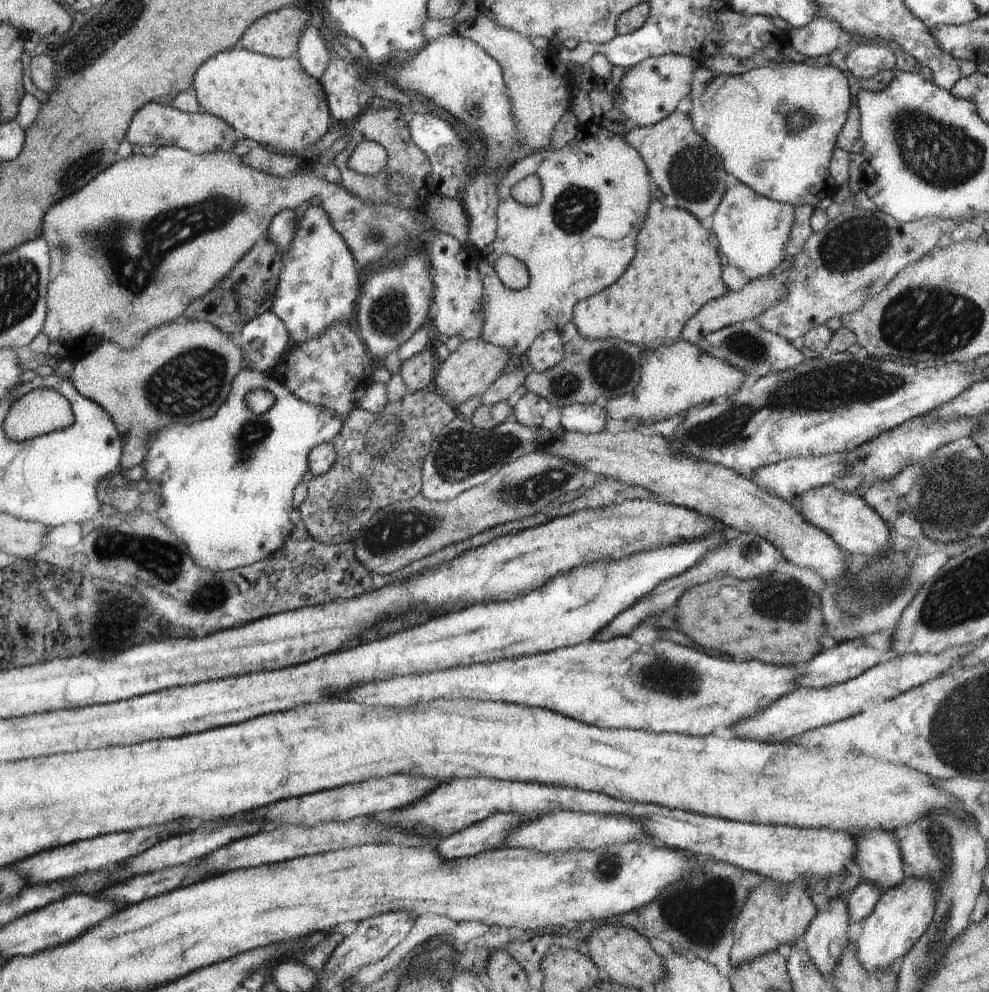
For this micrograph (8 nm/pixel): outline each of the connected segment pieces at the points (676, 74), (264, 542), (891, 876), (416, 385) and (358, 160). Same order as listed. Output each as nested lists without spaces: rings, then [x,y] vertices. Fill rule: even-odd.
[[[677,53],[649,57],[628,69],[613,91],[612,100],[614,108],[624,116],[622,126],[627,132],[638,127],[650,127],[675,112],[680,100],[691,93],[692,79],[697,69],[698,62]]]
[[[244,368],[234,378],[230,393],[226,401],[220,406],[217,414],[214,414],[210,419],[200,420],[190,425],[176,424],[176,426],[166,426],[166,428],[162,428],[157,434],[152,434],[148,444],[150,448],[148,448],[143,462],[145,466],[143,480],[147,481],[150,491],[158,494],[163,501],[161,508],[156,512],[155,516],[188,546],[194,562],[198,562],[198,566],[202,566],[202,568],[208,568],[208,570],[234,570],[234,568],[242,568],[242,566],[254,564],[254,562],[258,562],[258,560],[262,560],[262,558],[266,558],[266,556],[279,550],[285,539],[290,535],[294,526],[289,520],[290,512],[293,510],[293,491],[298,484],[304,482],[309,477],[309,453],[317,445],[328,443],[329,441],[332,442],[342,431],[342,426],[343,418],[333,411],[303,402],[295,398],[280,381],[268,375],[259,374]],[[255,389],[269,391],[275,397],[274,405],[265,414],[254,415],[246,407],[244,398],[248,392]]]
[[[875,829],[854,831],[853,835],[857,840],[854,864],[865,882],[888,891],[906,881],[901,850],[890,832]]]
[[[428,349],[402,363],[399,375],[408,393],[418,393],[432,387],[435,377],[433,357]]]
[[[364,140],[354,152],[352,152],[347,164],[352,171],[362,175],[378,175],[382,170],[389,170],[386,150],[372,140]]]

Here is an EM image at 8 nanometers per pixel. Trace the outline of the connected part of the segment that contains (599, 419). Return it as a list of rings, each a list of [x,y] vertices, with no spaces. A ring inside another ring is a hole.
[[[597,403],[572,404],[561,409],[561,426],[566,431],[586,435],[599,434],[607,429],[607,411]]]

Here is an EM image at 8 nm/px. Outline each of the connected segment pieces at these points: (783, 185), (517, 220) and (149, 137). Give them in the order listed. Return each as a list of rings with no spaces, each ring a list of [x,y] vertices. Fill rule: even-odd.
[[[813,61],[805,63],[789,62],[786,66],[782,67],[757,67],[745,74],[721,75],[720,77],[712,78],[712,81],[708,82],[707,88],[702,95],[693,100],[693,108],[688,116],[692,120],[697,134],[700,134],[702,138],[704,138],[706,142],[715,149],[715,152],[722,158],[724,169],[728,172],[728,175],[731,175],[737,182],[748,186],[751,190],[754,190],[754,192],[764,196],[765,198],[787,203],[794,207],[810,204],[810,206],[816,209],[818,207],[818,203],[825,198],[833,199],[839,188],[837,183],[834,181],[834,178],[829,174],[829,165],[833,151],[837,148],[838,134],[846,123],[851,108],[851,102],[852,98],[851,93],[849,92],[848,80],[846,79],[846,76],[838,70],[838,68],[829,64],[827,66],[816,65]],[[795,113],[801,113],[809,119],[809,123],[806,125],[806,128],[802,127],[798,130],[790,130],[790,128],[788,128],[788,118]]]
[[[595,121],[582,125],[578,129],[576,137],[566,144],[560,151],[550,150],[549,148],[548,150],[545,149],[536,151],[532,154],[518,156],[497,184],[497,198],[499,204],[495,211],[497,217],[496,239],[482,251],[473,251],[472,253],[473,264],[477,269],[479,280],[483,285],[483,298],[481,299],[483,301],[481,304],[483,326],[479,338],[496,347],[504,348],[507,351],[507,354],[512,357],[520,358],[523,355],[526,355],[527,350],[530,349],[530,346],[540,334],[543,334],[548,330],[559,332],[568,322],[571,322],[573,320],[572,309],[574,309],[574,306],[579,301],[585,300],[587,297],[595,296],[602,292],[602,290],[608,288],[610,284],[614,284],[614,282],[624,274],[624,270],[628,268],[628,264],[632,262],[634,252],[636,252],[636,236],[638,236],[638,232],[643,228],[650,202],[654,199],[653,189],[653,182],[640,154],[632,145],[625,142],[624,137],[603,128],[599,122],[596,123]],[[531,175],[536,176],[540,180],[542,199],[540,200],[540,203],[537,203],[536,205],[522,205],[512,198],[510,195],[510,188],[514,186],[516,182]],[[503,255],[514,256],[517,260],[520,260],[522,265],[527,269],[527,272],[529,273],[529,284],[526,288],[506,289],[504,284],[498,279],[495,272],[495,263],[496,260]]]
[[[147,103],[141,110],[138,110],[132,118],[129,130],[127,131],[128,142],[134,146],[145,144],[160,147],[176,146],[189,151],[194,155],[203,153],[228,153],[232,152],[239,135],[224,120],[212,114],[184,113],[169,105],[161,103]]]

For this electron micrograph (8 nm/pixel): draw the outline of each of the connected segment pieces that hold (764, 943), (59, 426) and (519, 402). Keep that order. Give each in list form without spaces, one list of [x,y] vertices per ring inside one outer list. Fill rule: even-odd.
[[[765,876],[763,884],[747,897],[734,926],[734,945],[729,955],[730,966],[746,965],[764,954],[776,951],[780,944],[794,945],[806,933],[817,912],[809,891],[806,886],[800,884],[799,879],[795,883],[778,883]],[[778,888],[786,892],[784,898],[776,896]]]
[[[37,391],[12,400],[3,426],[10,440],[22,442],[64,430],[72,423],[74,416],[64,396]]]
[[[528,392],[525,396],[512,400],[513,420],[533,428],[543,428],[546,414],[551,405],[548,400]]]

